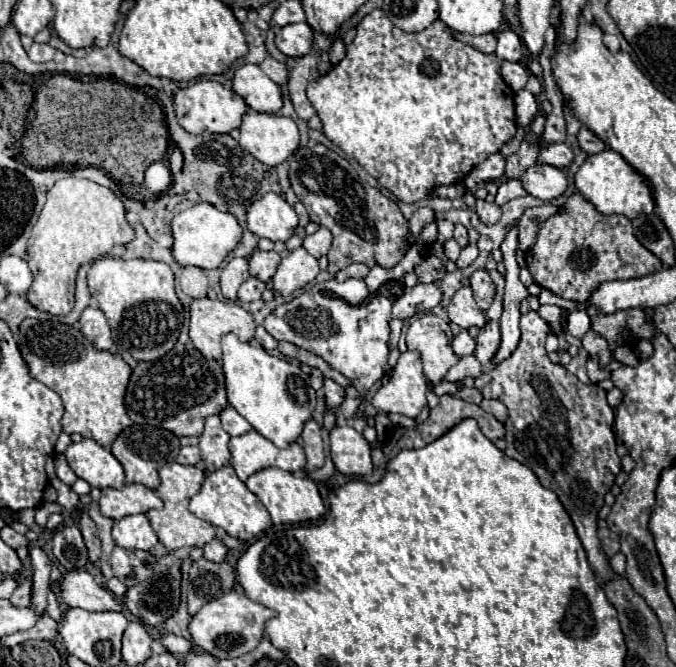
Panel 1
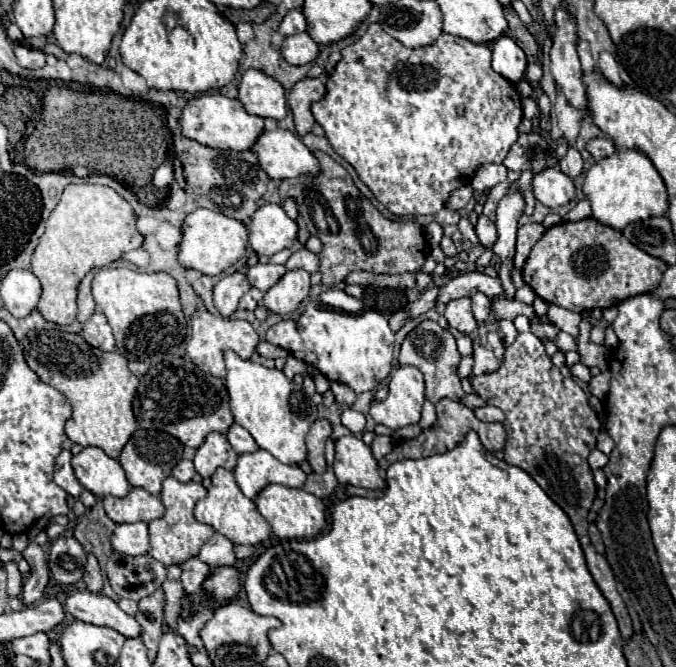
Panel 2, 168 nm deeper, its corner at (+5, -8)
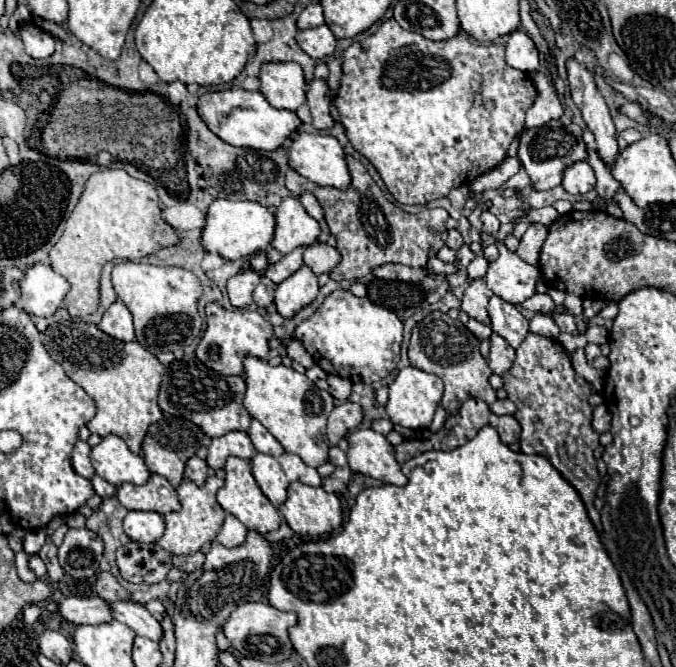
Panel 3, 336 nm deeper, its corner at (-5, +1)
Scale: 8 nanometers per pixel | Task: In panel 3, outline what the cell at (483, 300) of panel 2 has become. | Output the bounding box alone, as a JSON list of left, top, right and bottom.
[488,296,528,348]

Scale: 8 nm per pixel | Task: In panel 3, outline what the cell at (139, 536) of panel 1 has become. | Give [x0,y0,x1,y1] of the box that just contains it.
[124,510,164,542]

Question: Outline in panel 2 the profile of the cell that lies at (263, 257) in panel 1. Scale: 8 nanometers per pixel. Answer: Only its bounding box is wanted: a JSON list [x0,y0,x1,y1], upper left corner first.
[246,263,286,291]

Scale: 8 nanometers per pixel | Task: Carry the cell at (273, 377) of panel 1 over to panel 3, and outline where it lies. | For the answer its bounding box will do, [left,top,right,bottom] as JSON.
[244,356,334,468]

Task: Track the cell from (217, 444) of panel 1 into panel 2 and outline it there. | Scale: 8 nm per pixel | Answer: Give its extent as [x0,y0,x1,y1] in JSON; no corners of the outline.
[194,431,238,477]

